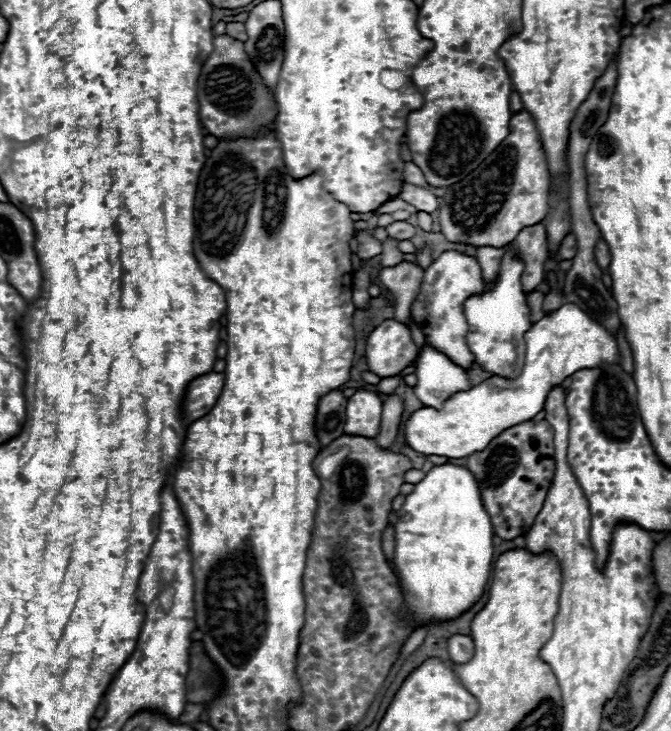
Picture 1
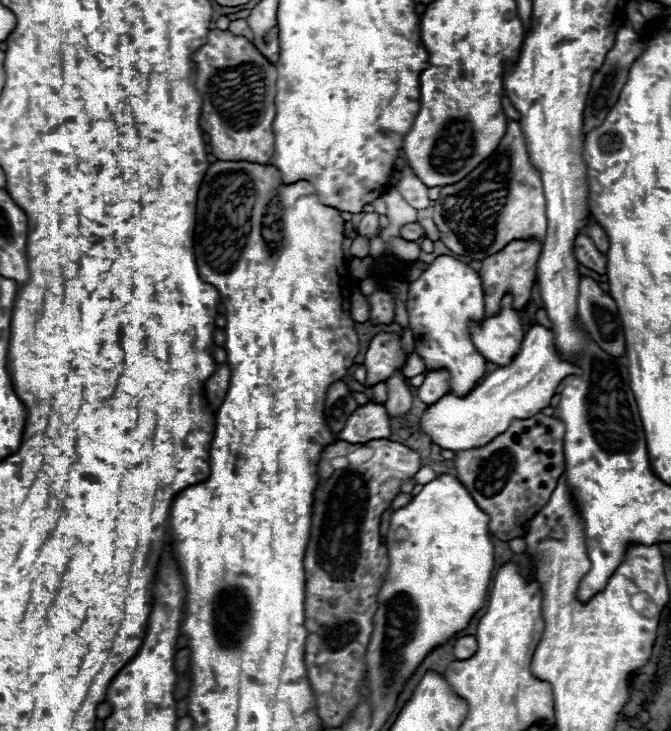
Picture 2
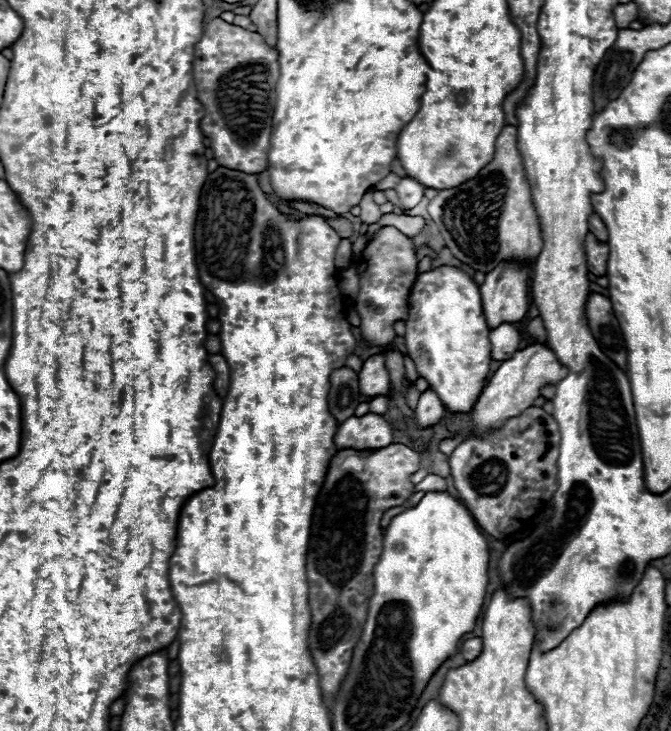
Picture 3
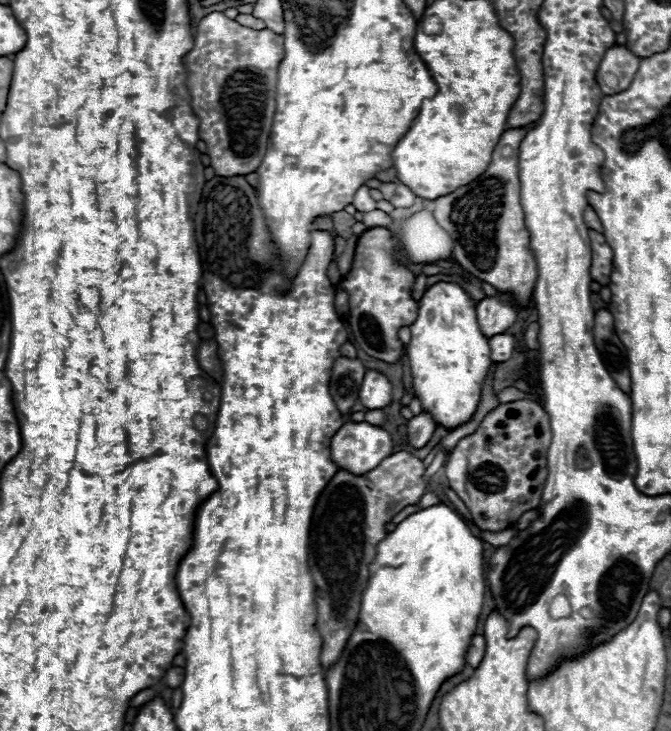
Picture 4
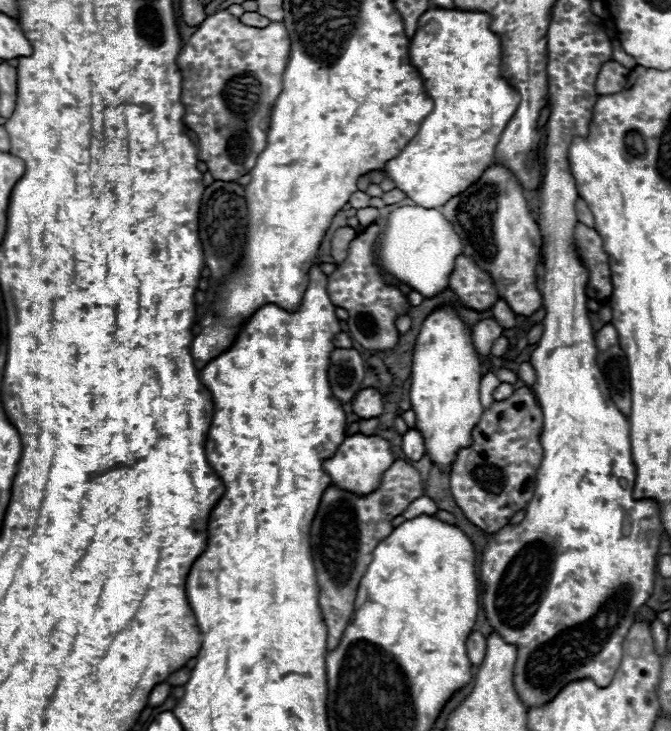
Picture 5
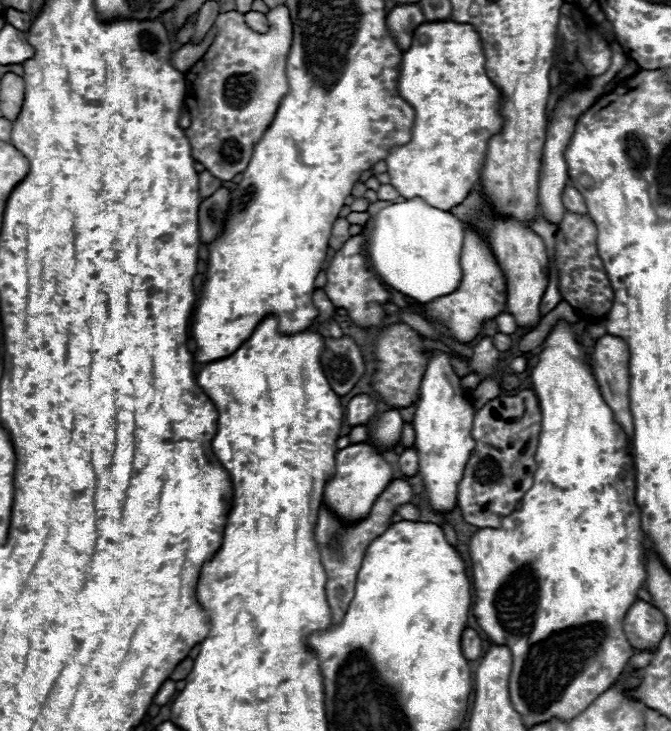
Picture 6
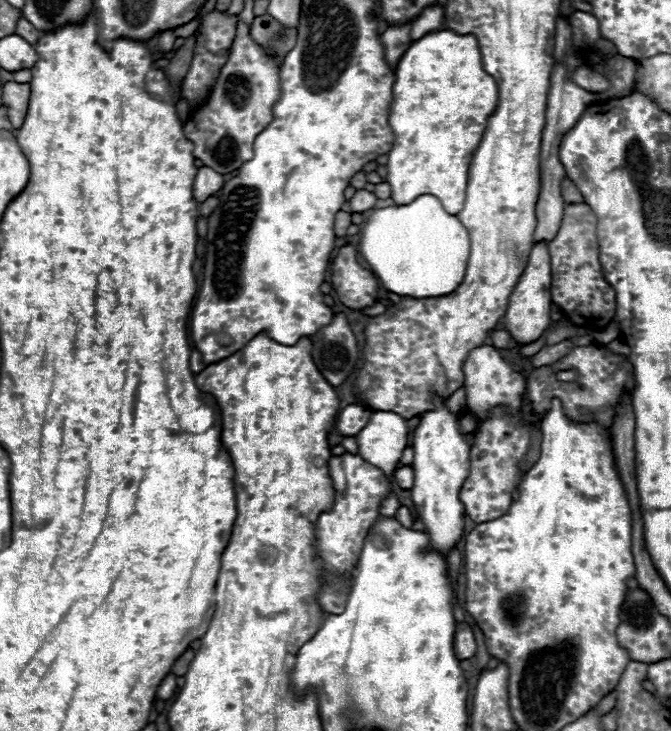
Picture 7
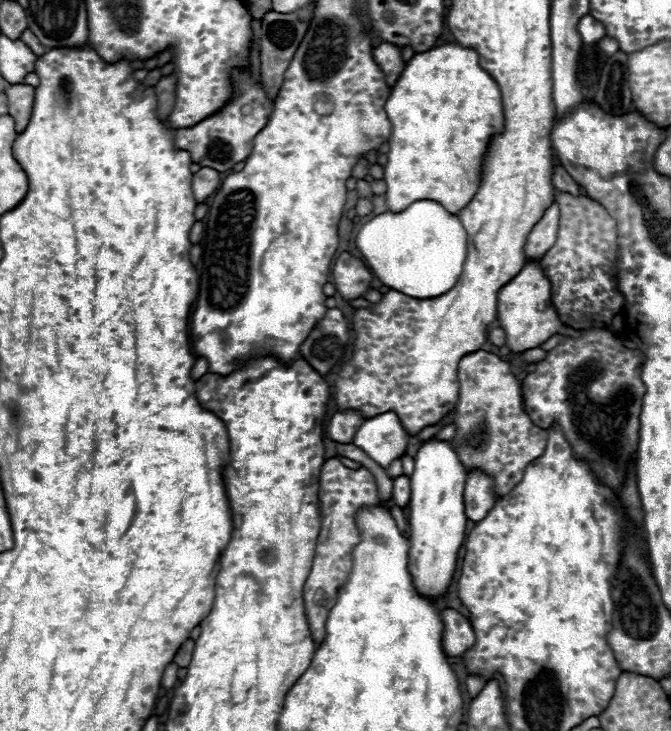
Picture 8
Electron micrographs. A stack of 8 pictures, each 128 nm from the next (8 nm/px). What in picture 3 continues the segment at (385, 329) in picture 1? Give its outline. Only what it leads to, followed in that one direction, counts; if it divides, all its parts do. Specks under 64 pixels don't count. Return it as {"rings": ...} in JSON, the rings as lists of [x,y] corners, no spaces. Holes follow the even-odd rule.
{"rings":[[[376,354],[370,356],[362,370],[360,370],[360,392],[376,398],[376,396],[390,396],[390,374],[384,366],[384,356]]]}

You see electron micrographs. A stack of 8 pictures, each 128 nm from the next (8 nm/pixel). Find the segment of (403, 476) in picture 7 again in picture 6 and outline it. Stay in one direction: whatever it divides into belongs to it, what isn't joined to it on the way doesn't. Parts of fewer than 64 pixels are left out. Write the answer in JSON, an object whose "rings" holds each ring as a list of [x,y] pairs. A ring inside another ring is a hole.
{"rings":[[[408,448],[400,456],[400,472],[404,478],[412,478],[418,472],[418,454],[416,448]]]}

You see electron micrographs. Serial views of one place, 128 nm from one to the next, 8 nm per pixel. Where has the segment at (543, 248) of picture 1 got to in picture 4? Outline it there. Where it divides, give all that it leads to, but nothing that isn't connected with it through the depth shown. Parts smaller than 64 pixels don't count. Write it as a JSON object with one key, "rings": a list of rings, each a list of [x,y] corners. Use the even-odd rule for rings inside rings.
{"rings":[[[500,294],[498,298],[484,298],[476,308],[476,318],[480,332],[490,338],[506,332],[506,328],[514,324],[516,308],[510,304],[510,298],[506,294]]]}

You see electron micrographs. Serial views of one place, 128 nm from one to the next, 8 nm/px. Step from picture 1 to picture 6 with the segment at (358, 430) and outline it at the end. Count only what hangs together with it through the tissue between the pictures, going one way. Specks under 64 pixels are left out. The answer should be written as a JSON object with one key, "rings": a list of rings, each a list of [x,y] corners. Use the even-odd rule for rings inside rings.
{"rings":[[[350,444],[336,452],[336,474],[328,482],[324,490],[324,504],[346,524],[360,522],[366,518],[376,502],[376,498],[386,490],[392,480],[390,464],[378,456],[372,446],[364,444]]]}

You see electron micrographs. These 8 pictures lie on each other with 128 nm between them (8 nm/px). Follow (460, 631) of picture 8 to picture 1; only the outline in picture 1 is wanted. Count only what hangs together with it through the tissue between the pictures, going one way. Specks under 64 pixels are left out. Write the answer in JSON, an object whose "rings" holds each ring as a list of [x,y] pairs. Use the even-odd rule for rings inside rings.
{"rings":[[[462,634],[452,636],[448,640],[448,654],[450,654],[452,662],[458,662],[458,664],[468,662],[474,656],[474,642],[472,642],[472,638],[470,636],[462,636]]]}

